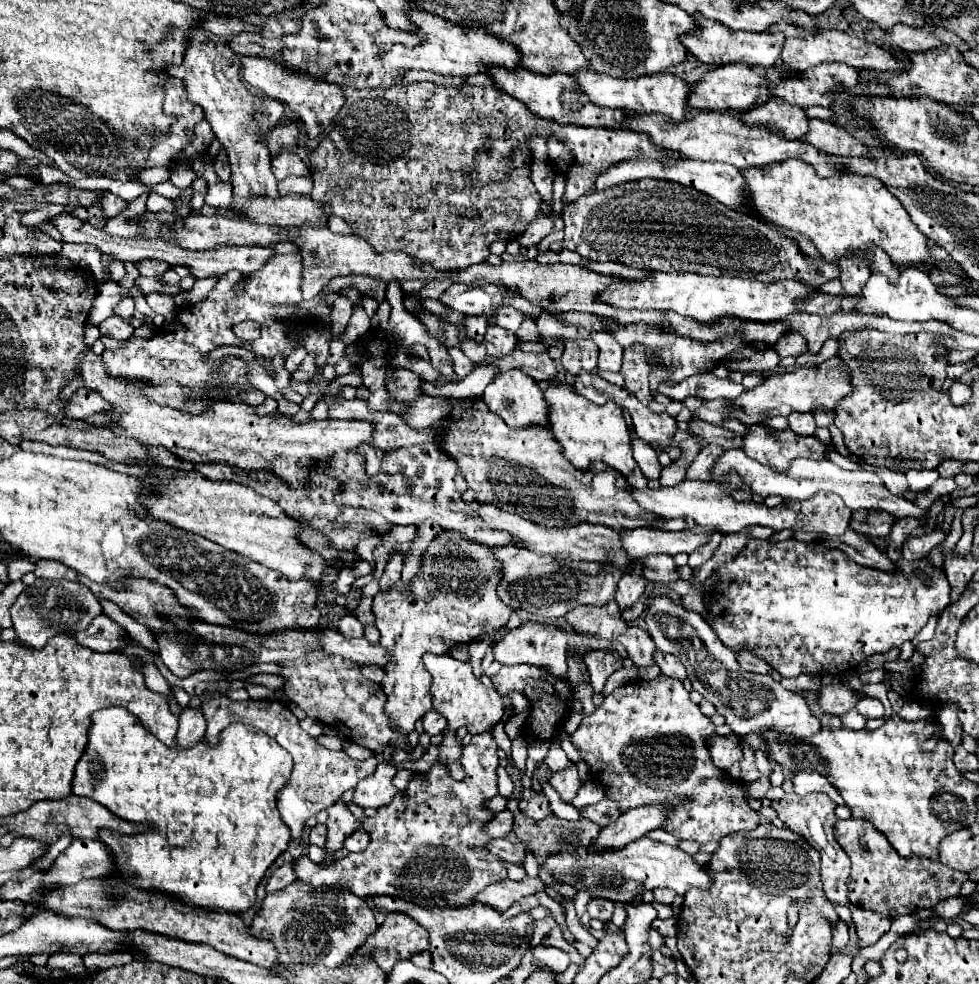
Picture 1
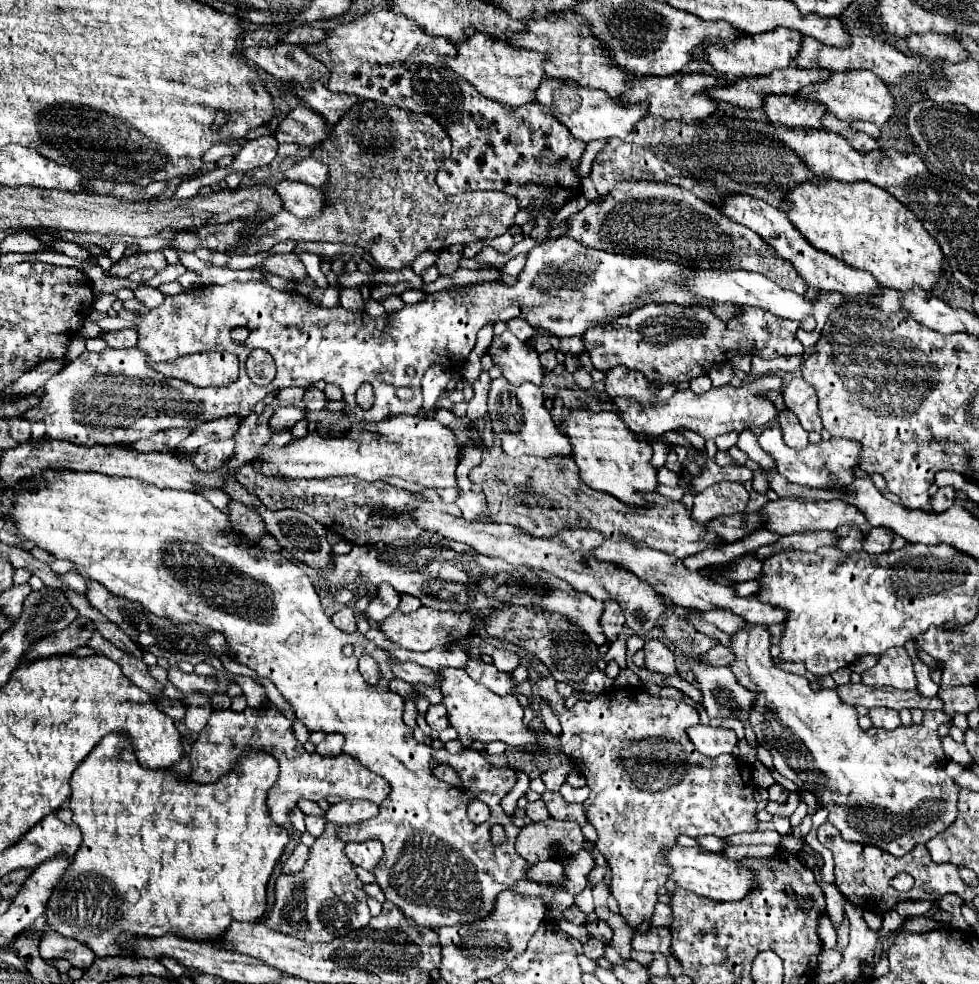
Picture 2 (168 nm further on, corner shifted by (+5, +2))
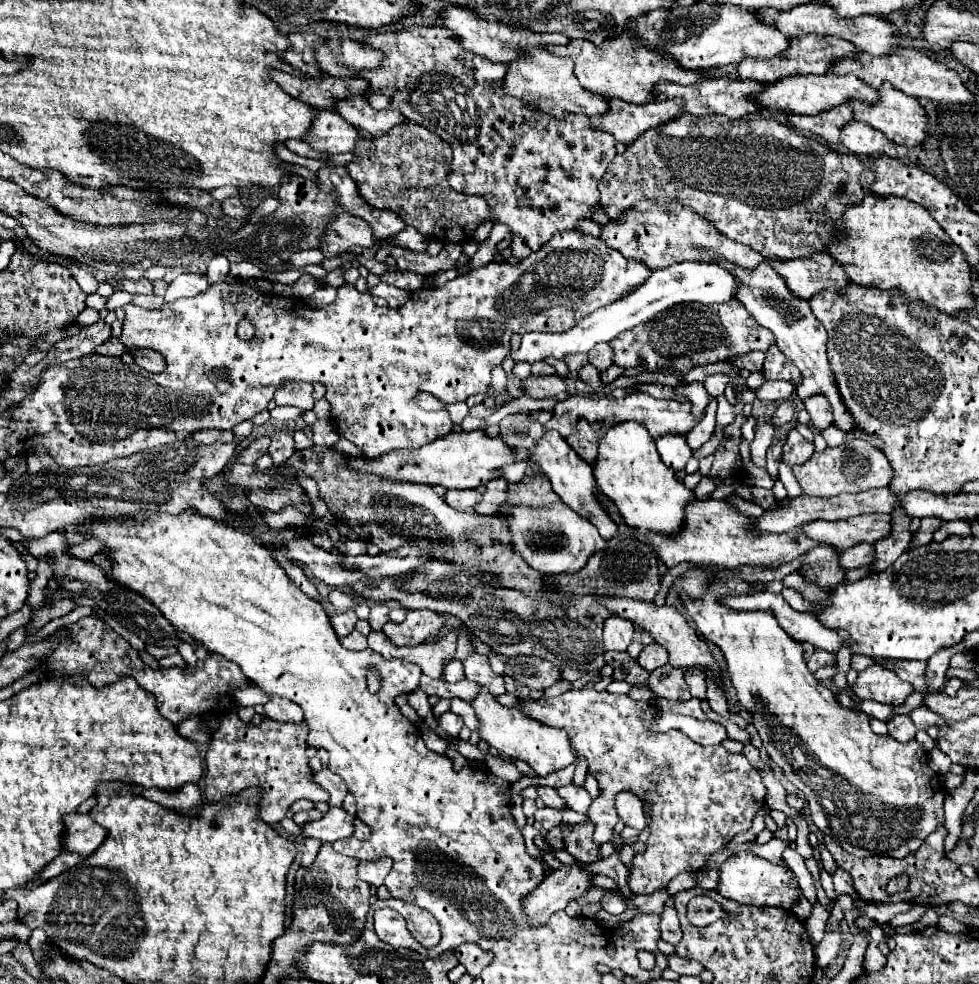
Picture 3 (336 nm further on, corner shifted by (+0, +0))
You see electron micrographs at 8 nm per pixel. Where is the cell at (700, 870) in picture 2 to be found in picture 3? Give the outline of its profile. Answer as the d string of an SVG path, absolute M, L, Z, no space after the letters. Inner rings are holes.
M741 851L739 855L729 857L721 867L721 879L719 879L719 893L727 899L733 899L737 903L745 905L763 905L763 907L781 907L787 911L793 911L793 907L799 903L801 891L795 875L791 869L773 865L767 859L761 859L749 851Z

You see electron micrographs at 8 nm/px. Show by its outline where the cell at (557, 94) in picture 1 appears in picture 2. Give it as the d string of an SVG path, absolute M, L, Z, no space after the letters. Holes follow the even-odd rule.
M542 79L540 87L536 89L536 101L544 105L554 119L564 123L576 139L584 143L594 139L628 137L632 127L646 115L644 105L626 105L626 107L616 105L616 101L608 97L608 93L580 87L576 85L576 81L568 79L546 79L546 81Z

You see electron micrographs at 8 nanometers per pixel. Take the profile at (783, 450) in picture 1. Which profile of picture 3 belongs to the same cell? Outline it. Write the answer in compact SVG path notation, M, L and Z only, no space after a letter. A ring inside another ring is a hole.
M853 439L847 447L827 447L823 453L813 453L813 459L805 467L793 471L799 485L807 495L833 497L839 493L861 493L875 487L887 487L893 479L893 469L883 451L875 449L863 439Z

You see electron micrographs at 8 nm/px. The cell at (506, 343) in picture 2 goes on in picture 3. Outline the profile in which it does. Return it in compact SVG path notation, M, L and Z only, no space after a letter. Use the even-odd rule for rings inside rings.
M529 375L525 379L525 393L529 397L537 397L537 399L553 397L557 401L565 401L571 395L569 387L557 375Z

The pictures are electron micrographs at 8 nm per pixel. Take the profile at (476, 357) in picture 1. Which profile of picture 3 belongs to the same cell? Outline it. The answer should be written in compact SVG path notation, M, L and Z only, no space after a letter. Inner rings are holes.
M502 366L495 367L491 373L491 387L497 393L504 393L507 386L507 375Z

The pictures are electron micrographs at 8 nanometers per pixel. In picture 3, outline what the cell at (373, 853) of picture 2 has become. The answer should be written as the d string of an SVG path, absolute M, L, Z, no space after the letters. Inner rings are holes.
M377 859L377 863L359 863L359 877L361 881L373 885L373 887L379 887L383 885L383 879L387 877L387 873L391 871L391 865L389 859Z

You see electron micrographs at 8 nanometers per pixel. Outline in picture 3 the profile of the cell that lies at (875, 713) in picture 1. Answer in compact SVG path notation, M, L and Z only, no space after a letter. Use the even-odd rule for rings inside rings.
M897 715L891 723L887 723L887 727L889 727L889 735L901 743L915 739L915 733L917 733L909 715Z

